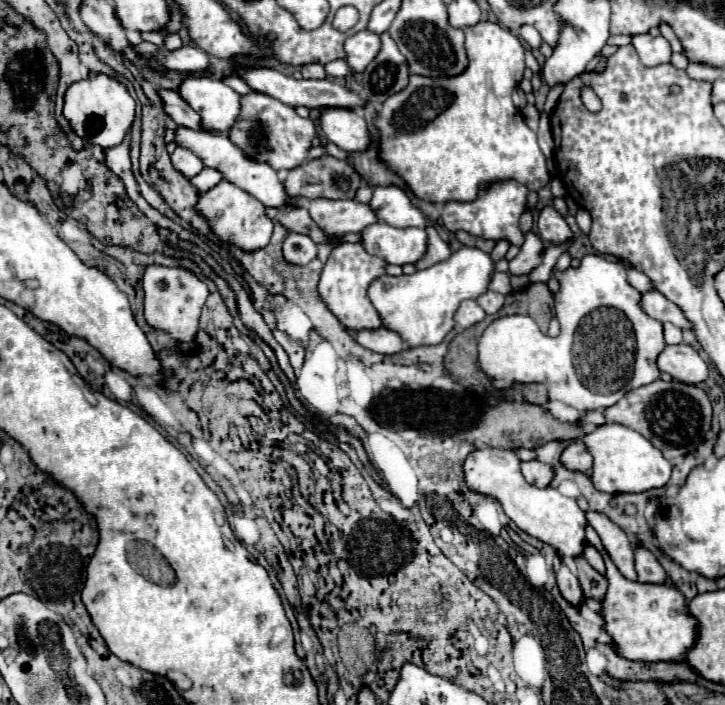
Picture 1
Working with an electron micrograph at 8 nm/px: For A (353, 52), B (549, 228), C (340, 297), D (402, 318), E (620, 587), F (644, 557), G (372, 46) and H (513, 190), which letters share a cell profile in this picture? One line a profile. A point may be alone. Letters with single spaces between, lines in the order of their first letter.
A G
B
C
D
E
F
H

